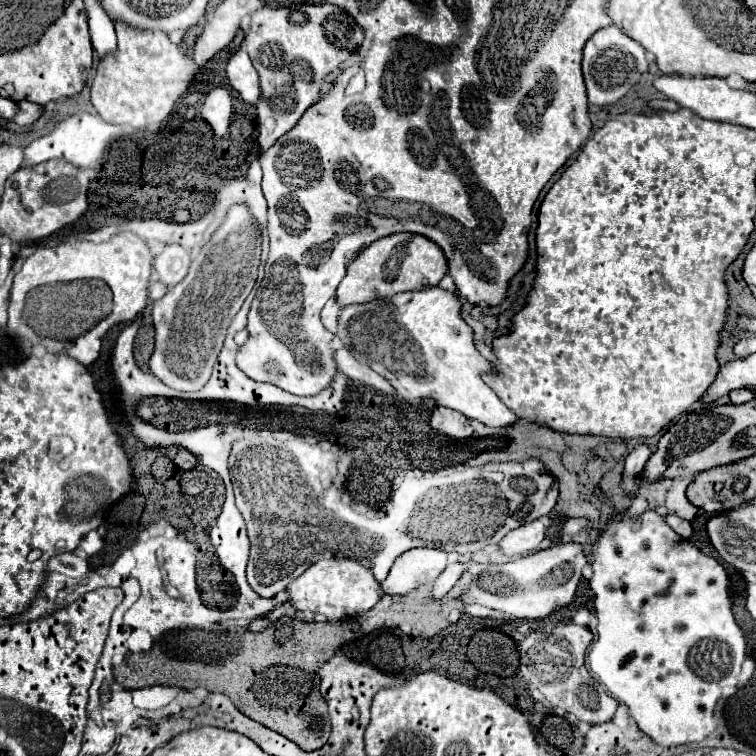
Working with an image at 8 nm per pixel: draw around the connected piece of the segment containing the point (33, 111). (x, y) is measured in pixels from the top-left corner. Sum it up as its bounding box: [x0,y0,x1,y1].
[12,100,46,126]

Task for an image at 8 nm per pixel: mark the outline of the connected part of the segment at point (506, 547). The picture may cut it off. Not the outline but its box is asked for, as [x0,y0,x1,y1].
[500,520,546,556]

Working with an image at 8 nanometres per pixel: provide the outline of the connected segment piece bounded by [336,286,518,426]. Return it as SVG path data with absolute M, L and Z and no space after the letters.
M438 286L422 288L416 292L402 292L388 300L374 300L374 304L358 304L342 308L336 332L354 356L368 364L374 372L384 376L402 398L432 398L436 404L462 412L464 416L478 420L486 426L512 426L518 416L504 406L496 392L482 380L484 374L494 374L496 368L480 356L474 346L474 332L460 316L460 300L454 292L446 292Z

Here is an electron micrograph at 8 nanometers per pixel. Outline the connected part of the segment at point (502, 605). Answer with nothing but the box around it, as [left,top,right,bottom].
[464,544,586,620]

